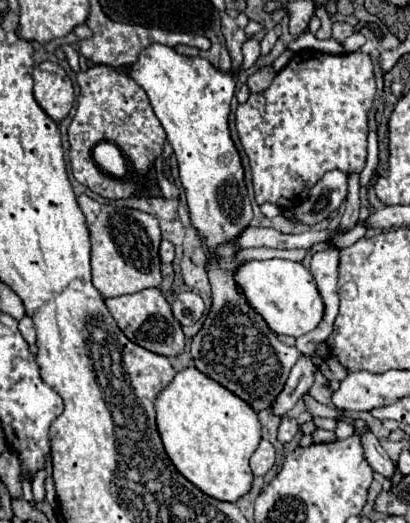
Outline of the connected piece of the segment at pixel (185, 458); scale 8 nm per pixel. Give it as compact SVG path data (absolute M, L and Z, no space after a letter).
M185 368L157 396L155 410L165 452L191 484L221 502L237 502L251 490L255 476L249 458L261 442L261 426L249 404L243 404L197 368Z

